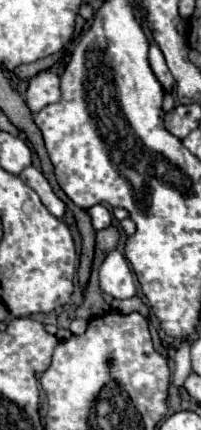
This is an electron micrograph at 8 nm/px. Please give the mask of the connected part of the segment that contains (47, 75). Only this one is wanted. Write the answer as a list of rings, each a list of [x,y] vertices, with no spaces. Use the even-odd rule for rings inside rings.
[[[50,69],[40,71],[28,81],[26,105],[32,113],[38,113],[42,107],[56,103],[60,99],[60,79]]]

